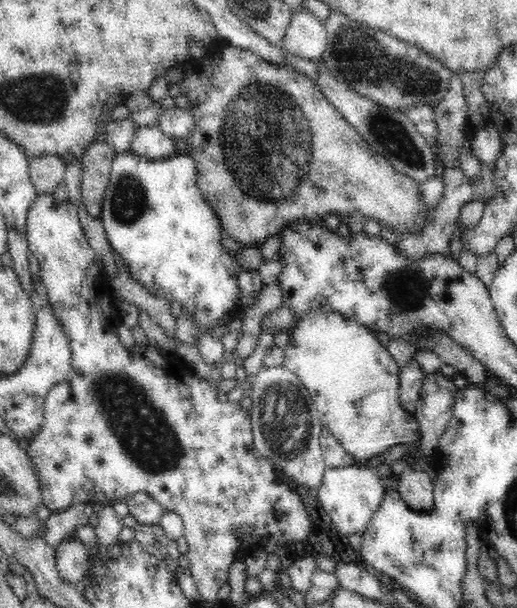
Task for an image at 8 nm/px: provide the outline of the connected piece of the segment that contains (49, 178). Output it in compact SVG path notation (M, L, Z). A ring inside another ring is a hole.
M38 155L30 159L30 177L38 194L54 193L65 181L67 162L57 155Z

